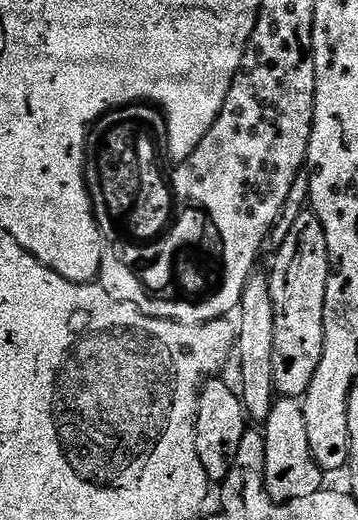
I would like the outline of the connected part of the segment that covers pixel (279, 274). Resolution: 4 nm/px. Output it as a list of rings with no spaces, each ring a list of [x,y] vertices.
[[[305,210],[292,222],[268,275],[274,306],[273,376],[275,392],[280,397],[304,397],[319,366],[329,272],[325,230],[314,212]]]

